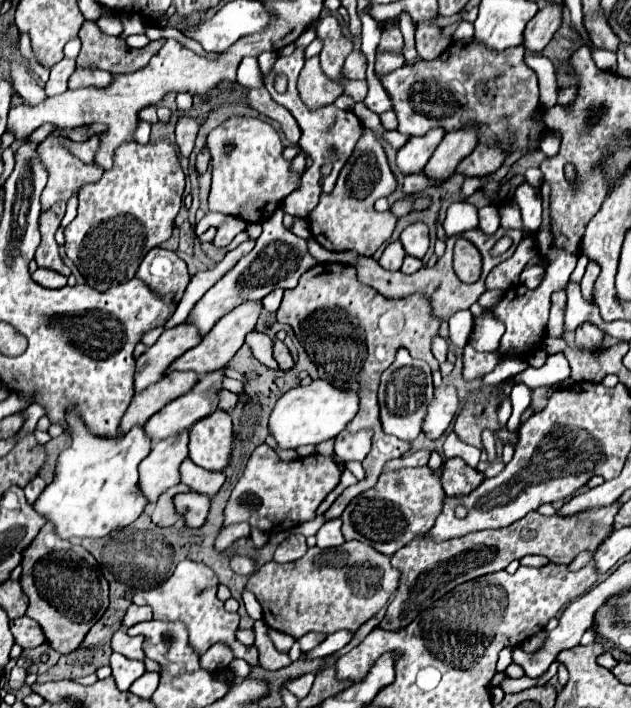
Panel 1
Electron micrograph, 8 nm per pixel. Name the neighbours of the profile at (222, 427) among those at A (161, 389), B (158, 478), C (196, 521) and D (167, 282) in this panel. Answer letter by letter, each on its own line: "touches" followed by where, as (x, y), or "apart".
A: apart
B: touches (188, 443)
C: apart
D: apart

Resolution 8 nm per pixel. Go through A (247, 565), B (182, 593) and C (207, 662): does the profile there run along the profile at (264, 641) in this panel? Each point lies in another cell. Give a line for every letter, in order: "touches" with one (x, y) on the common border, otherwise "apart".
A: apart
B: touches (258, 654)
C: apart

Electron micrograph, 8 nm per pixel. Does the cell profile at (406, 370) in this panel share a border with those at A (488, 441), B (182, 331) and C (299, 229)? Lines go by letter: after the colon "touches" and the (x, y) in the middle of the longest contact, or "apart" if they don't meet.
A: apart
B: apart
C: apart

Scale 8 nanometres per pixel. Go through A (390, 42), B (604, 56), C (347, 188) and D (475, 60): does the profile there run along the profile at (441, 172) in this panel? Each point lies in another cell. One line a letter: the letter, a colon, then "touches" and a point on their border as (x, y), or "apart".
A: apart
B: apart
C: apart
D: touches (467, 126)

